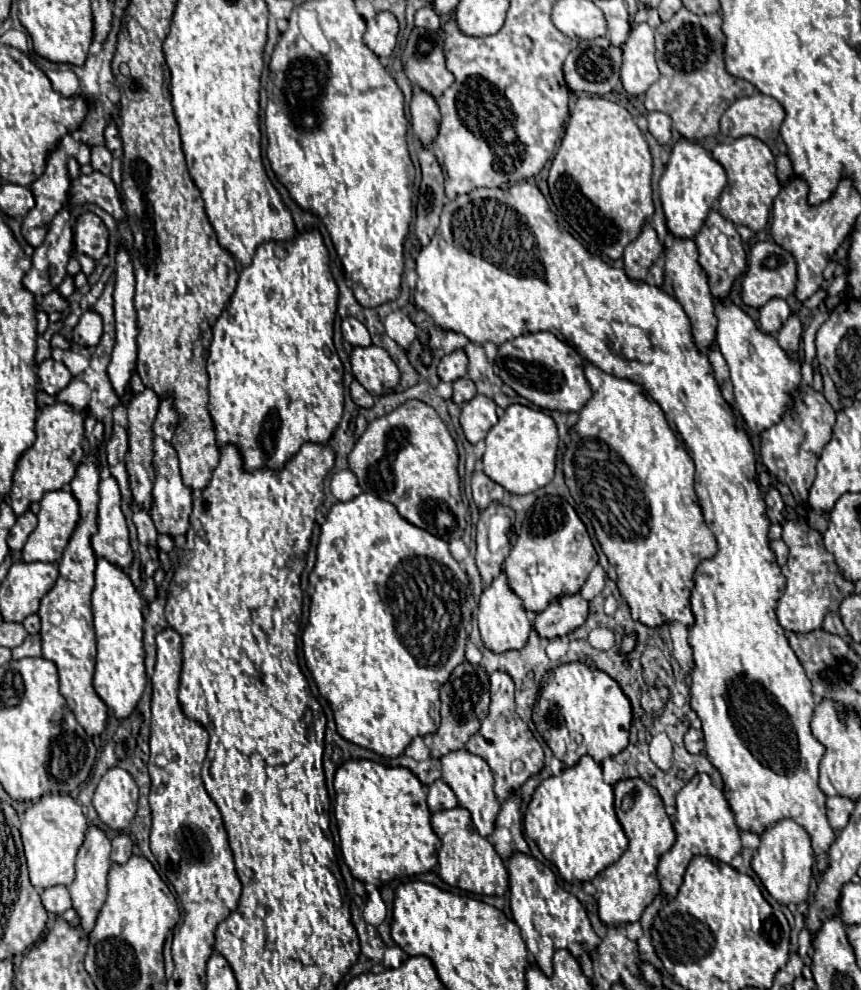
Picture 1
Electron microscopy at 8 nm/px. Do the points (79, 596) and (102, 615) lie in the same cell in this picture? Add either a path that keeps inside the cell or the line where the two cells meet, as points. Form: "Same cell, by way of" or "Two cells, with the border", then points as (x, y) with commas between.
Two cells, with the border (97, 557), (91, 609), (97, 641), (93, 686), (99, 695)

